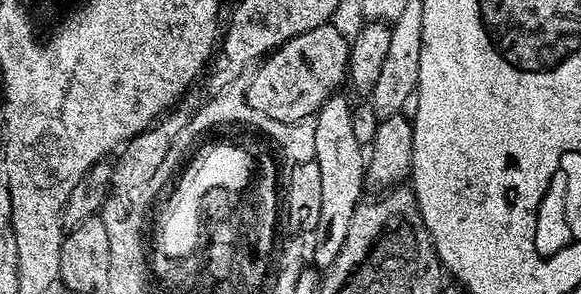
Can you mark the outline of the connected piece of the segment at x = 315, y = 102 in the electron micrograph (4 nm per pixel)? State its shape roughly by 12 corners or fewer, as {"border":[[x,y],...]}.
{"border":[[310,28],[253,69],[250,105],[297,124],[345,85],[349,39]]}

